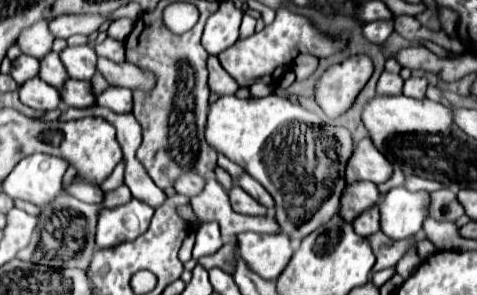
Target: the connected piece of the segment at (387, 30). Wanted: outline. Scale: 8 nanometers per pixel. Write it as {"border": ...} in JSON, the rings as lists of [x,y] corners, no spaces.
{"border":[[[369,22],[361,26],[363,36],[373,44],[383,44],[393,30],[393,22]]]}

